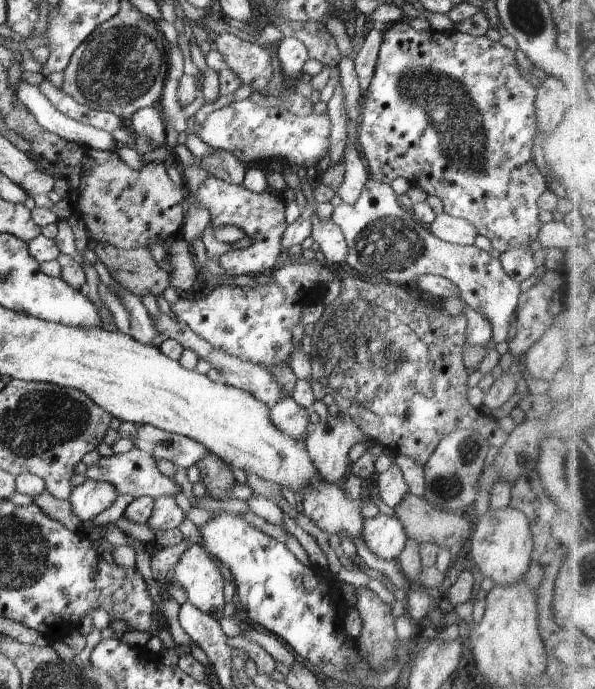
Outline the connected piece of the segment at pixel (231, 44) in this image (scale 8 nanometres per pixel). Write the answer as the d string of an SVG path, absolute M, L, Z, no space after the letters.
M228 32L219 35L212 34L212 41L216 44L216 51L220 52L226 60L226 66L230 68L230 72L234 72L238 76L238 80L242 82L242 86L251 86L252 92L258 92L259 94L266 94L266 87L272 79L272 56L268 52L268 47L265 45L258 45L255 41L241 40L235 35Z

